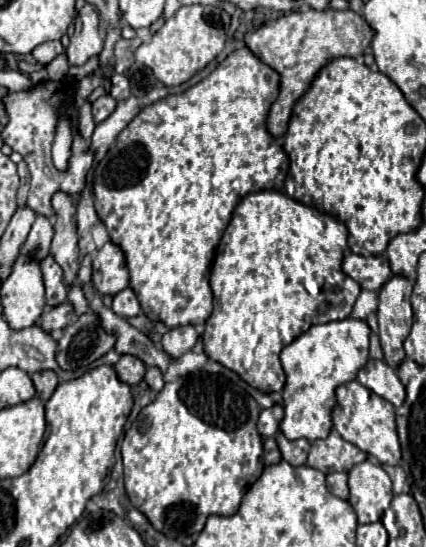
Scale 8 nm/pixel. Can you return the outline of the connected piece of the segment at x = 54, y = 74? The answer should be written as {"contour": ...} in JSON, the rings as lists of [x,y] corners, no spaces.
{"contour":[[[61,54],[57,58],[53,58],[49,64],[47,64],[47,74],[49,74],[49,80],[53,82],[59,82],[65,78],[67,74],[67,68],[69,68],[69,62],[67,62],[67,56]]]}

